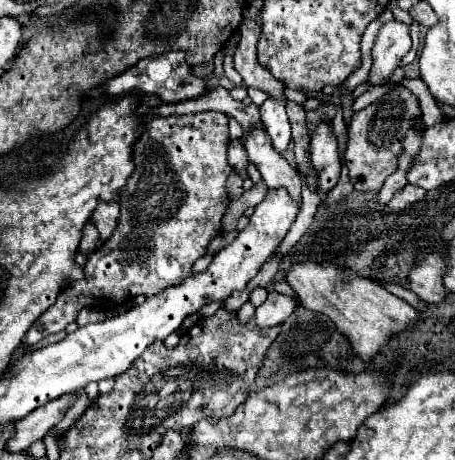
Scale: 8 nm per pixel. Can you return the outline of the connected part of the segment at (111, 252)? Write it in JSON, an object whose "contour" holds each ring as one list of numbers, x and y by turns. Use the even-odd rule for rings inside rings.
{"contour":[[197,112,181,116,159,116,145,124,143,136,135,144,135,172,131,174,127,186,119,196,121,218,111,240,101,244,95,254,89,256,85,264,85,276,69,284,57,298,57,302,47,308,29,328,25,344,33,346,43,336,65,330,67,324,77,320,81,308,95,308,109,312,121,306,133,296,153,296,173,284,181,284,191,274,191,266,197,258,207,252,209,242,221,232,221,218,227,210,227,190,225,182,231,172,227,164,227,144,229,144,229,118,221,112]]}

